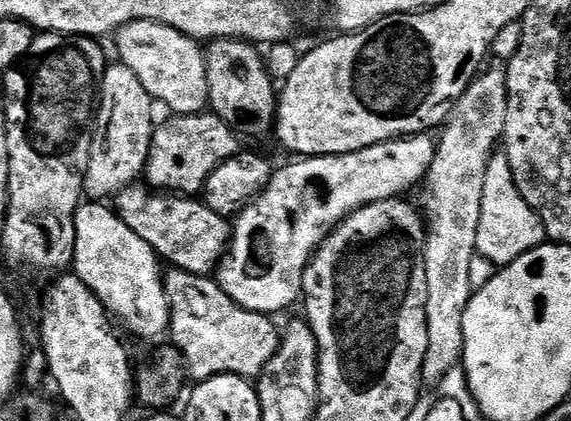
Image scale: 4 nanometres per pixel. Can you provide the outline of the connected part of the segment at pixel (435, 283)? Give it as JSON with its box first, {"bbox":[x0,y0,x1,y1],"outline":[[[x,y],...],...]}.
{"bbox":[421,68,508,387],"outline":[[[500,68],[479,74],[451,109],[437,142],[434,162],[428,169],[430,231],[427,230],[423,248],[427,277],[427,353],[421,377],[425,386],[436,387],[463,358],[465,311],[474,292],[470,265],[478,255],[482,193],[493,149],[503,140],[508,110],[507,72]]]}

